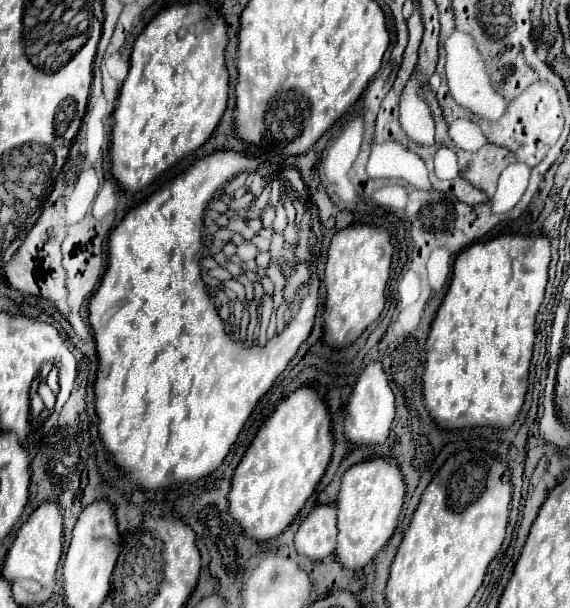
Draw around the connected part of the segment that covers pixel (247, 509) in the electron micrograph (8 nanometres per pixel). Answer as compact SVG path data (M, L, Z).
M301 385L299 389L289 393L289 397L281 401L271 417L261 425L231 479L229 511L241 523L245 535L255 541L267 541L285 531L285 527L295 519L295 515L301 511L301 507L325 475L333 455L333 445L335 443L331 435L331 415L319 393L307 385Z

